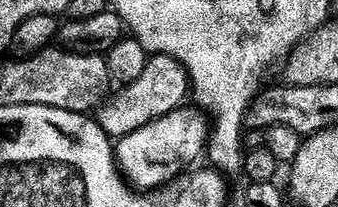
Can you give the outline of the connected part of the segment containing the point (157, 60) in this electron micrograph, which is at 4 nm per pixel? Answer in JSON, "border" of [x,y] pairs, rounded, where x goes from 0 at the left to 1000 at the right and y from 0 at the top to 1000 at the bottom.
{"border":[[[456,261],[435,290],[432,324],[417,367],[393,411],[355,425],[337,459],[325,454],[284,522],[281,580],[305,638],[328,671],[355,671],[382,643],[402,638],[447,580],[512,541],[550,493],[562,435],[562,367],[518,280],[497,266]]]}

